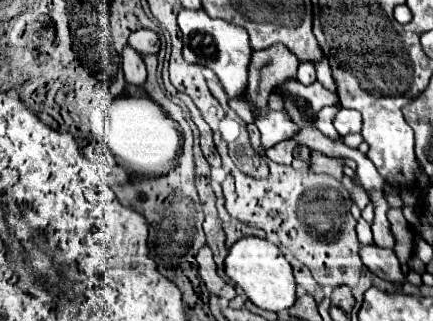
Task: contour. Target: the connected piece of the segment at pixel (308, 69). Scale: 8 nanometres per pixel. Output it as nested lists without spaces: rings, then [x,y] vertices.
[[[301,63],[299,69],[297,69],[297,79],[299,79],[299,83],[303,83],[303,85],[315,83],[315,69],[313,69],[313,63]]]

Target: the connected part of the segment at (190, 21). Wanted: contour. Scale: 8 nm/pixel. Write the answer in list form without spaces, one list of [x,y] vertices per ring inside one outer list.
[[[203,9],[179,11],[179,29],[183,31],[183,57],[187,63],[199,63],[209,67],[221,81],[229,97],[245,97],[247,91],[247,71],[253,47],[249,43],[249,33],[235,23],[225,19],[211,19]]]

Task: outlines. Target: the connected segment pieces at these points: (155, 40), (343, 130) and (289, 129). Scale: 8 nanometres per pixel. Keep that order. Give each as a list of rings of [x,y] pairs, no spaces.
[[[137,29],[129,37],[129,45],[133,49],[137,49],[141,55],[147,55],[147,53],[159,53],[161,41],[159,41],[159,35],[155,31],[151,31],[151,29]]]
[[[341,109],[335,119],[333,119],[335,131],[345,137],[349,133],[359,133],[361,131],[361,113],[353,109]]]
[[[253,107],[253,115],[255,115],[255,125],[261,133],[261,147],[263,149],[269,149],[281,141],[293,139],[299,133],[297,123],[293,123],[289,119],[289,113],[285,109],[261,113],[257,107]]]

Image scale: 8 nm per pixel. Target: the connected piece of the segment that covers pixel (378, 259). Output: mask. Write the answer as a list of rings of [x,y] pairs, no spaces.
[[[365,245],[359,249],[359,257],[381,279],[387,279],[393,283],[403,283],[401,265],[399,265],[399,259],[397,259],[393,249],[383,249],[377,245]]]

